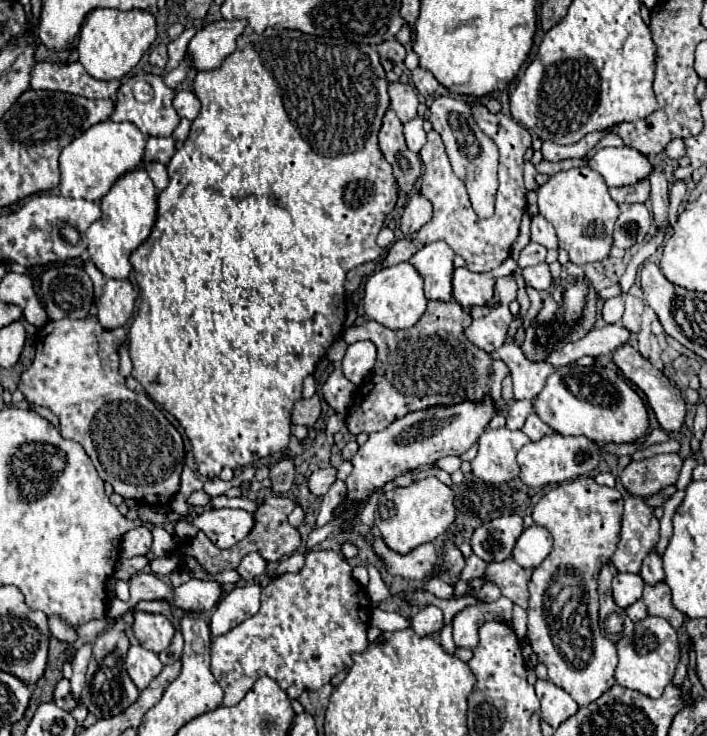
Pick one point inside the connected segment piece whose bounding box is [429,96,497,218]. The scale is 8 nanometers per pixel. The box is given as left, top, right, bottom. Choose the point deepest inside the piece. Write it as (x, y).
(473, 155)

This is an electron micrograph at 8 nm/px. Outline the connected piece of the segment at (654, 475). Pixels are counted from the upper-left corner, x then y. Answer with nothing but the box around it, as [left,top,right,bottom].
[621,454,683,498]

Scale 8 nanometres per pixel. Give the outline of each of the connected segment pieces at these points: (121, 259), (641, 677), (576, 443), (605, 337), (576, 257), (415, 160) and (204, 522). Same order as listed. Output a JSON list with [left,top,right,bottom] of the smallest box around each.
[[87,166,157,278],[615,616,679,698],[517,436,601,488],[547,324,631,368],[537,166,619,264],[379,108,421,192],[193,508,253,548]]

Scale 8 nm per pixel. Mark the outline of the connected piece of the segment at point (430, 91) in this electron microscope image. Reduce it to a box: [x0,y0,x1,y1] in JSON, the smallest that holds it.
[411,68,441,98]

